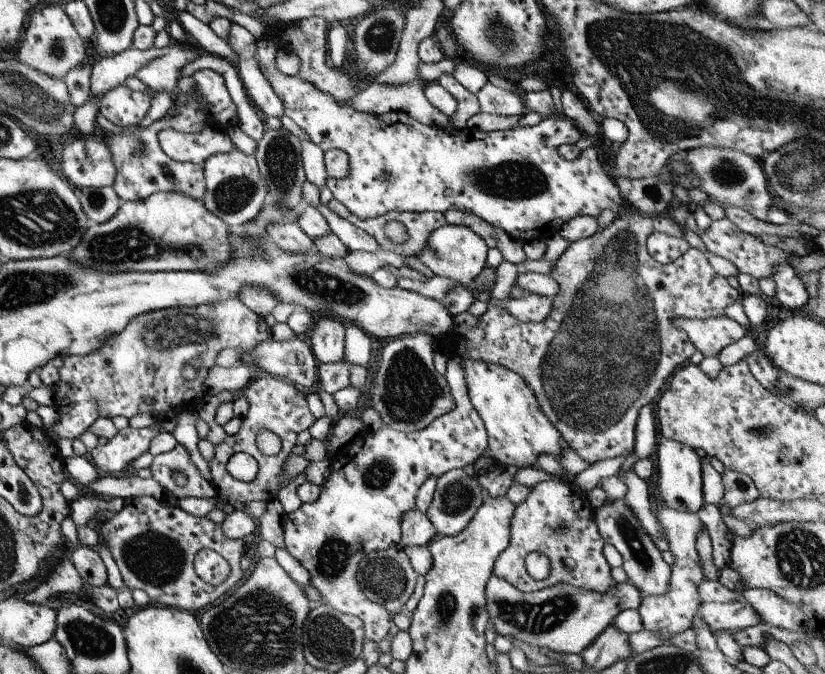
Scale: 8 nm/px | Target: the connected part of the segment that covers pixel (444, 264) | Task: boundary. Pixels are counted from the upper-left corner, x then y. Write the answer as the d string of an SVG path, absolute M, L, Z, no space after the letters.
M444 225L437 230L433 230L419 254L415 254L422 264L424 264L435 276L448 278L461 284L461 286L471 286L479 272L486 265L487 246L485 242L475 232L471 232L465 226Z

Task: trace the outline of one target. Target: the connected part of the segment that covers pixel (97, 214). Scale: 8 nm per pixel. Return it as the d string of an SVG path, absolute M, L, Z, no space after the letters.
M112 186L86 188L76 193L83 214L95 224L102 224L110 220L122 203Z

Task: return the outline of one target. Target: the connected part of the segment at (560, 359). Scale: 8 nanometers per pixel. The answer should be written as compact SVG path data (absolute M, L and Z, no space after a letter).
M626 206L623 214L616 216L603 230L598 230L596 234L583 238L583 240L577 240L573 244L569 244L565 251L561 254L557 260L552 262L549 271L549 276L557 282L559 290L557 294L552 297L551 310L544 320L539 322L521 322L511 315L507 314L501 306L501 300L491 298L487 302L487 310L481 316L477 317L477 326L469 328L463 334L446 334L442 337L447 343L447 348L455 348L456 344L466 343L466 351L463 352L463 356L467 358L473 358L473 360L480 360L485 364L497 364L497 366L503 366L507 370L511 370L515 375L519 376L525 385L533 392L539 409L543 410L543 414L547 416L547 420L553 424L561 438L567 444L567 447L573 450L583 462L588 462L590 465L597 461L611 459L618 456L627 456L633 452L633 442L635 442L635 424L638 416L638 411L649 404L658 392L661 392L661 386L665 384L669 374L673 373L673 370L681 364L685 364L687 360L692 356L694 347L692 346L689 338L685 335L685 332L681 328L676 327L674 321L687 319L707 319L724 317L724 310L729 304L733 304L738 299L741 299L742 295L738 289L731 288L727 284L727 280L719 274L715 274L713 268L708 262L708 255L702 253L689 252L682 255L679 259L669 264L661 265L649 256L646 252L645 242L653 232L664 233L676 238L683 237L683 230L679 228L679 224L675 224L673 219L667 214L659 216L643 216L639 212Z

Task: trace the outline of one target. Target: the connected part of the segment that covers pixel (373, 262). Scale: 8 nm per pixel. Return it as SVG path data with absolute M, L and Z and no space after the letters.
M377 249L375 252L363 252L363 251L349 251L343 258L345 264L357 272L357 274L371 275L375 270L383 268L385 265L390 265L399 269L401 266L407 266L404 262L404 257L395 252L389 250Z

